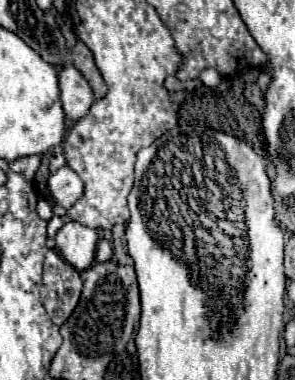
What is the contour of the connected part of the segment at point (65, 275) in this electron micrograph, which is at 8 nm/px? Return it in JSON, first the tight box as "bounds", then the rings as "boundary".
{"bounds":[41,249,83,325],"boundary":[[[49,249],[43,263],[41,301],[55,325],[63,325],[69,319],[79,301],[81,289],[83,281],[79,271],[73,265],[67,265],[57,251]]]}

